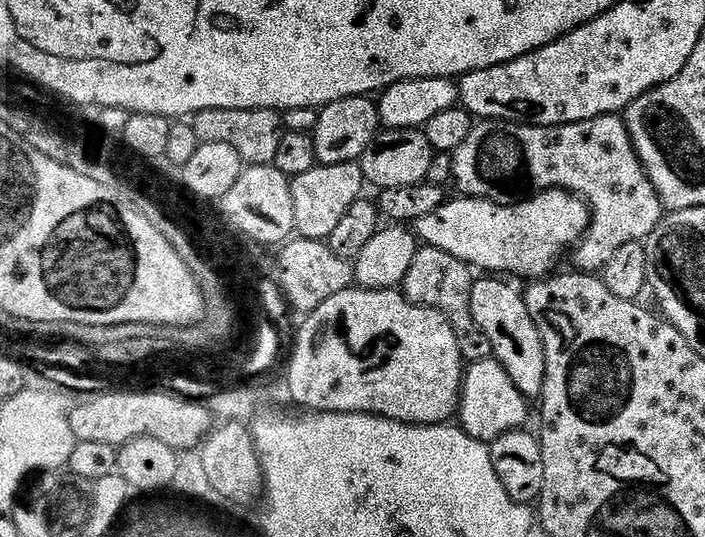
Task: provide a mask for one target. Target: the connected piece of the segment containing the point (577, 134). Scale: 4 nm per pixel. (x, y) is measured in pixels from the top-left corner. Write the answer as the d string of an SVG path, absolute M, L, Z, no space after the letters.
M616 114L599 116L593 120L578 122L577 124L554 124L551 128L540 128L537 124L509 124L507 120L480 120L470 130L470 138L466 138L466 142L462 142L462 146L458 146L458 150L451 153L450 160L452 160L452 176L456 179L457 186L461 188L461 193L464 196L474 196L477 200L493 200L496 204L511 204L527 197L529 194L544 192L547 188L563 188L564 191L583 198L590 209L590 223L587 232L580 237L575 245L574 253L576 252L575 267L585 274L603 273L604 267L610 262L610 258L614 258L614 254L618 254L618 250L622 250L622 246L626 246L630 242L647 241L647 236L649 239L655 233L666 212L664 205L660 203L660 195L654 190L654 186L638 158L636 147L633 146L628 133L627 123Z

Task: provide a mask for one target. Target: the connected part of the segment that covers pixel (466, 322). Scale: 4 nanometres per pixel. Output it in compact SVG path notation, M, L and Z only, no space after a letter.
M421 247L414 254L414 262L410 262L410 270L406 270L406 278L402 291L412 304L420 304L424 308L438 310L452 324L454 334L458 338L460 353L465 361L487 360L492 356L492 344L480 333L480 327L474 322L472 313L472 285L474 272L454 254L437 248Z

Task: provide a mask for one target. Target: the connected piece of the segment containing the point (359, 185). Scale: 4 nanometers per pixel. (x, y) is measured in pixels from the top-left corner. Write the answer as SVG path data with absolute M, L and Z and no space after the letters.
M359 163L350 164L321 164L306 170L306 174L291 177L292 197L294 198L294 222L296 232L305 240L327 241L338 222L346 215L346 210L361 199L363 188L366 188L364 172Z

